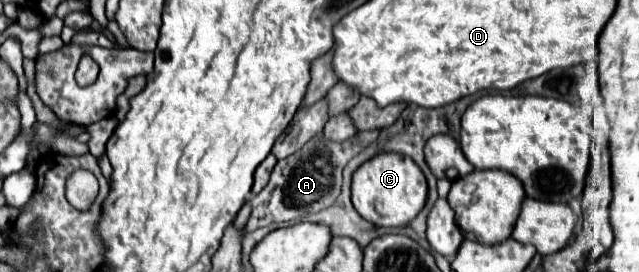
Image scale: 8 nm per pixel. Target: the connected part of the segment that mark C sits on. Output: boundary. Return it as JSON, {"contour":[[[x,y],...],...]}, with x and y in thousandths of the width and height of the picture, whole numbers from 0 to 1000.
{"contour":[[[596,563],[552,636],[549,739],[556,776],[590,835],[637,835],[668,746],[668,665],[646,585],[621,563]]]}

